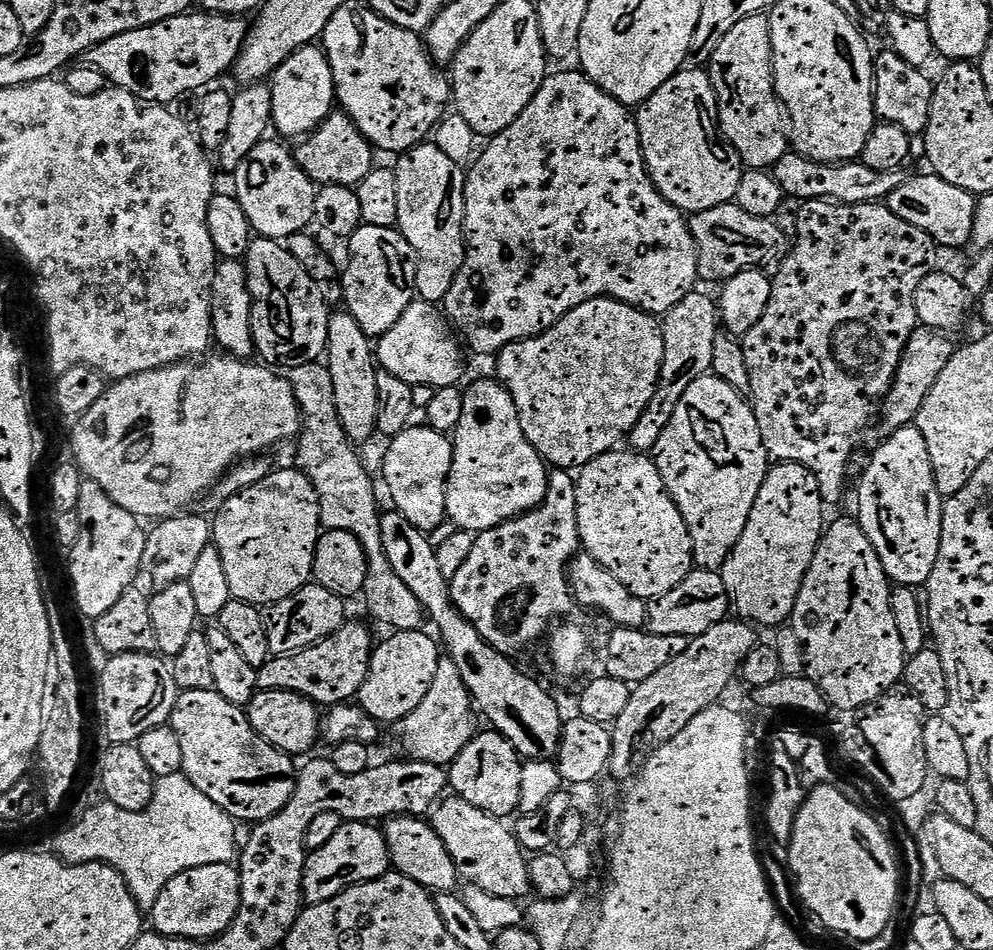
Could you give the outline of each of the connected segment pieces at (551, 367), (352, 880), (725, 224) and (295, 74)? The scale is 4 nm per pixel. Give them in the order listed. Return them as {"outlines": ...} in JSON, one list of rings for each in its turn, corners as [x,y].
{"outlines":[[[[599,296],[593,300],[582,302],[582,306],[574,306],[574,310],[567,312],[554,326],[550,326],[541,336],[531,336],[528,340],[519,340],[513,344],[507,344],[495,357],[495,375],[504,388],[514,398],[514,406],[518,406],[520,425],[526,434],[526,438],[538,450],[538,454],[553,469],[579,470],[594,458],[613,451],[616,444],[625,439],[633,426],[642,418],[646,406],[650,406],[650,398],[654,398],[654,390],[658,386],[658,378],[664,361],[664,330],[661,321],[657,317],[644,312],[641,308],[635,308],[624,304],[620,300],[613,300],[611,296]]],[[[341,823],[338,834],[334,834],[326,846],[309,851],[304,867],[304,899],[308,904],[321,904],[342,894],[350,886],[382,878],[389,870],[388,843],[375,823]]],[[[739,204],[714,206],[714,210],[695,213],[691,217],[690,227],[696,242],[696,253],[700,258],[699,275],[708,280],[723,282],[734,278],[747,268],[763,265],[767,256],[783,257],[790,240],[784,237],[782,229],[775,219],[766,216],[755,216],[742,210]]],[[[320,46],[299,48],[290,58],[286,58],[286,62],[282,62],[282,66],[272,73],[270,87],[274,98],[272,128],[284,136],[311,136],[332,115],[337,103],[334,74],[328,55]]]]}

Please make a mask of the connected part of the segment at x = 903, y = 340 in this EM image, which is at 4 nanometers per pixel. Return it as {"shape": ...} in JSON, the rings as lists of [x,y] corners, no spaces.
{"shape":[[[810,200],[803,205],[804,221],[800,224],[800,233],[794,243],[787,249],[786,255],[779,261],[780,269],[771,277],[772,293],[766,306],[766,314],[742,337],[746,354],[746,370],[750,370],[750,393],[754,401],[758,426],[762,430],[762,442],[772,464],[801,464],[814,474],[820,487],[820,497],[825,505],[832,506],[844,496],[844,487],[848,484],[848,463],[856,452],[859,432],[868,428],[868,423],[875,421],[882,412],[882,401],[892,388],[904,351],[914,330],[918,327],[916,318],[916,295],[922,278],[926,278],[937,267],[936,252],[938,245],[926,230],[918,230],[906,218],[900,218],[888,208],[887,203],[844,204],[840,200]]]}

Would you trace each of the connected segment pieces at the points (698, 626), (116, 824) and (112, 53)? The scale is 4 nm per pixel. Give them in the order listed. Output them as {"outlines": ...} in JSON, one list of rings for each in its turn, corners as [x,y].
{"outlines":[[[[693,570],[670,594],[651,601],[648,609],[647,627],[654,634],[667,636],[694,637],[706,634],[714,626],[718,626],[730,612],[730,601],[726,582],[720,572]]],[[[170,774],[157,779],[155,798],[150,806],[141,812],[122,810],[122,806],[114,806],[107,802],[99,802],[77,824],[69,826],[65,832],[56,836],[55,855],[65,864],[108,864],[116,868],[118,874],[128,884],[132,896],[140,903],[141,909],[150,910],[158,902],[158,894],[166,890],[166,882],[178,878],[191,868],[210,866],[211,864],[232,864],[238,856],[238,840],[236,844],[236,828],[232,817],[226,815],[221,808],[194,782],[190,782],[183,774]]],[[[189,10],[183,16],[166,18],[157,24],[151,24],[138,30],[130,30],[126,34],[118,34],[114,38],[106,38],[98,46],[94,46],[86,54],[86,62],[102,74],[106,74],[109,85],[121,88],[134,94],[145,104],[171,105],[171,100],[184,96],[187,92],[199,93],[207,89],[224,71],[231,69],[248,43],[250,24],[239,16],[224,16],[221,12],[205,12]]]]}

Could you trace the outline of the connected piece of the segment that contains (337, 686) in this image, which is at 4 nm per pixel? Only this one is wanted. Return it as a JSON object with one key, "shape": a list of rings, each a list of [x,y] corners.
{"shape":[[[345,623],[333,636],[328,636],[322,642],[303,648],[300,652],[290,652],[286,656],[273,656],[256,673],[256,683],[259,691],[282,690],[304,696],[317,706],[335,706],[349,703],[353,698],[359,697],[362,682],[366,682],[368,661],[372,658],[374,639],[360,624]]]}

